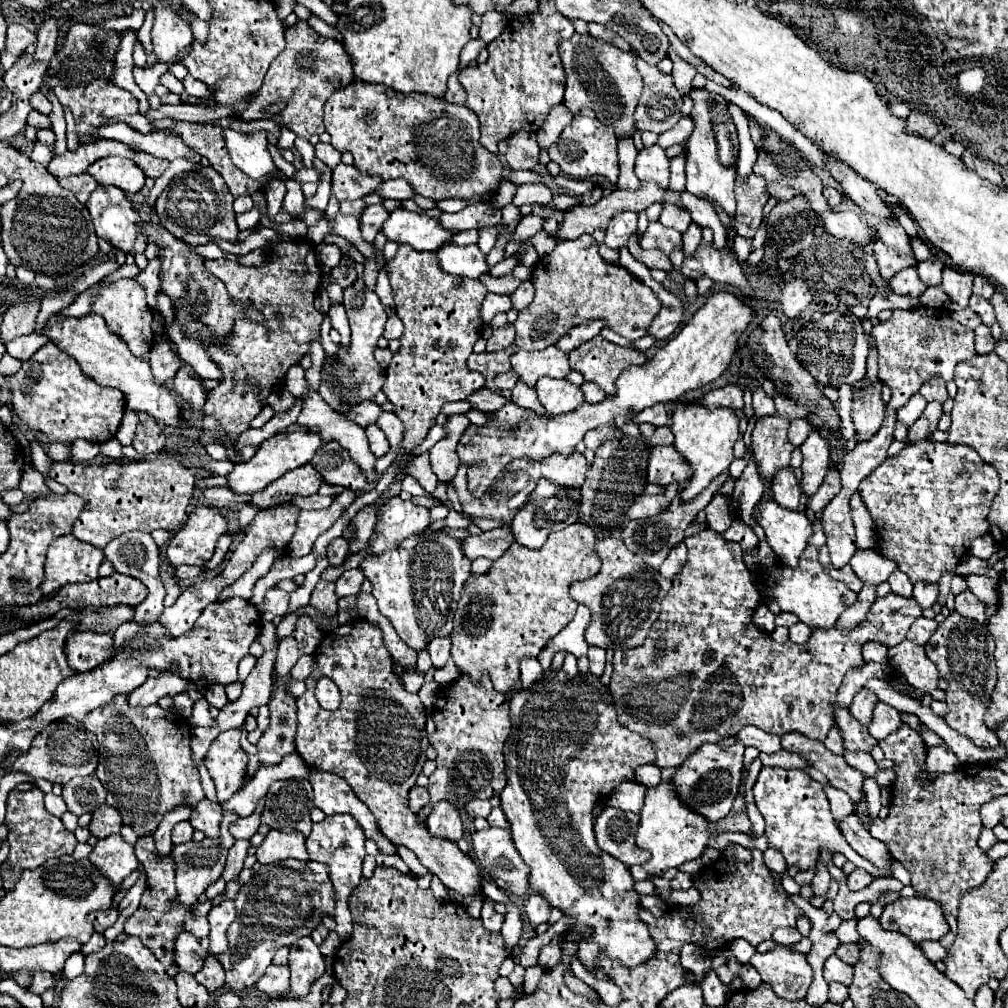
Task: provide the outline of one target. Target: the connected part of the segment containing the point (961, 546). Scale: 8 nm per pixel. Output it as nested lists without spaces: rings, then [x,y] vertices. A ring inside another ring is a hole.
[[[925,440],[907,444],[897,456],[887,458],[861,482],[859,490],[879,534],[879,554],[895,560],[913,584],[939,584],[945,572],[955,574],[961,558],[969,554],[971,542],[989,532],[987,516],[999,492],[999,474],[965,444],[949,446]]]

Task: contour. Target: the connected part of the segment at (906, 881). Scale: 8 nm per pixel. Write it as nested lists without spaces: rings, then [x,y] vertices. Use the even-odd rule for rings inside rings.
[[[898,861],[893,862],[891,870],[893,877],[898,879],[904,886],[910,885],[910,873]]]

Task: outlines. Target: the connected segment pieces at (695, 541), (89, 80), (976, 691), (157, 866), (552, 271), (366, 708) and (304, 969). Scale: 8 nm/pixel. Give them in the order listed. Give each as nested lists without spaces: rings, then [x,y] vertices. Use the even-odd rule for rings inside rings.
[[[699,532],[695,536],[685,538],[685,546],[689,550],[689,558],[687,564],[683,566],[683,570],[673,578],[673,586],[669,590],[669,594],[663,598],[661,602],[661,614],[659,618],[653,622],[649,636],[645,640],[643,646],[635,648],[635,650],[615,650],[615,658],[613,658],[613,674],[611,674],[611,684],[609,684],[609,692],[613,696],[613,706],[617,710],[617,720],[621,726],[629,728],[631,732],[637,732],[639,736],[651,740],[653,750],[655,750],[655,766],[665,768],[665,766],[679,766],[691,752],[695,752],[701,744],[705,742],[719,742],[723,738],[735,736],[743,726],[753,724],[765,732],[771,734],[787,734],[787,732],[801,732],[807,738],[815,738],[815,740],[825,740],[829,728],[835,724],[835,718],[831,716],[831,704],[835,702],[835,692],[839,690],[843,678],[847,672],[857,670],[863,666],[863,658],[861,658],[861,646],[867,640],[877,640],[881,644],[887,646],[895,646],[899,642],[905,640],[907,630],[911,628],[911,624],[921,618],[923,610],[919,608],[919,604],[913,598],[903,598],[897,594],[889,594],[885,598],[877,598],[875,604],[871,606],[867,618],[853,630],[853,632],[845,632],[845,630],[837,630],[837,628],[829,628],[829,630],[813,630],[811,638],[807,644],[795,644],[791,640],[787,640],[785,644],[775,642],[765,630],[759,630],[753,622],[753,612],[759,606],[759,592],[757,586],[751,580],[751,572],[747,570],[745,562],[743,562],[743,552],[739,548],[739,544],[735,542],[727,542],[723,540],[717,532]]]
[[[73,24],[63,36],[63,44],[57,46],[55,56],[43,76],[43,86],[47,86],[61,106],[69,108],[75,118],[75,134],[79,142],[93,136],[99,128],[107,126],[109,118],[115,116],[135,116],[139,114],[139,100],[129,92],[111,82],[115,70],[115,54],[121,44],[121,34],[117,30],[107,30],[91,24]]]
[[[957,612],[949,614],[945,622],[939,624],[931,640],[925,644],[927,656],[935,662],[939,674],[949,680],[947,698],[945,698],[949,706],[949,714],[945,716],[947,724],[959,734],[973,740],[973,744],[979,748],[997,748],[1001,744],[997,734],[985,724],[985,712],[991,704],[991,694],[997,682],[993,648],[995,648],[993,636],[987,630],[987,626],[975,624],[973,620],[967,620]]]
[[[151,836],[139,838],[137,844],[135,844],[135,854],[137,854],[139,862],[145,866],[145,872],[147,872],[147,890],[143,892],[143,900],[141,900],[141,906],[137,908],[137,912],[125,922],[125,932],[129,936],[137,936],[165,966],[171,966],[176,964],[174,956],[175,941],[178,937],[177,927],[184,924],[184,931],[195,934],[197,938],[205,938],[205,936],[209,936],[209,922],[203,916],[193,918],[191,906],[187,908],[187,906],[173,907],[168,905],[177,897],[175,864],[173,864],[171,856],[167,860],[155,860],[153,846],[155,844],[153,844]]]
[[[579,236],[575,240],[557,242],[549,256],[539,258],[531,272],[535,286],[533,302],[519,312],[515,320],[515,342],[507,350],[493,354],[471,354],[467,368],[483,374],[485,380],[493,380],[501,372],[509,372],[509,358],[515,350],[545,350],[555,344],[569,328],[585,320],[603,320],[607,326],[627,340],[635,340],[647,334],[651,320],[661,308],[661,302],[639,278],[629,274],[623,266],[607,264],[599,254],[599,244],[593,236]]]
[[[355,620],[343,626],[335,626],[323,634],[323,640],[315,652],[317,656],[317,670],[311,678],[305,680],[307,690],[303,696],[297,698],[297,752],[303,756],[309,768],[325,770],[337,774],[347,780],[353,792],[367,804],[367,808],[377,818],[381,832],[395,844],[403,844],[413,850],[419,862],[433,872],[447,888],[455,890],[461,896],[481,896],[483,898],[483,876],[479,866],[459,850],[455,842],[449,840],[435,840],[435,836],[427,836],[425,824],[415,820],[415,814],[407,806],[407,794],[415,786],[415,780],[427,760],[425,750],[429,746],[427,732],[425,732],[425,706],[421,704],[417,694],[405,692],[401,678],[393,672],[393,660],[387,652],[379,628],[367,624],[365,620]],[[317,676],[331,676],[333,682],[341,690],[341,706],[335,712],[329,712],[319,706],[315,698],[315,682]]]
[[[303,936],[291,946],[289,968],[291,968],[291,992],[283,996],[303,998],[309,992],[309,986],[325,972],[323,956],[319,952],[319,946],[311,940],[311,936]]]

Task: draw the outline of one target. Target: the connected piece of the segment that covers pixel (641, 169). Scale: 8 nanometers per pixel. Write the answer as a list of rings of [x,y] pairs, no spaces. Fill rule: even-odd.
[[[657,144],[651,148],[643,148],[637,154],[635,174],[643,182],[653,182],[659,188],[667,188],[669,186],[669,160],[665,156],[665,150]]]

